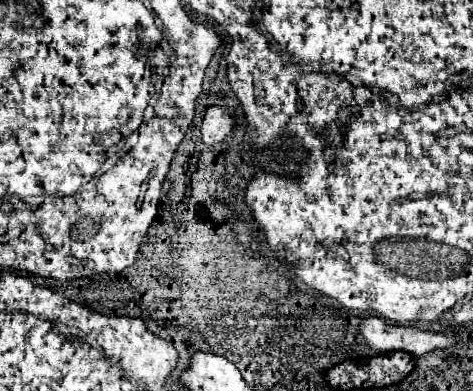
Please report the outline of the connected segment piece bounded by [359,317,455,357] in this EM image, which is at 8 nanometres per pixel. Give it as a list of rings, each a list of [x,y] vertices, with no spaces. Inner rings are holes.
[[[367,317],[359,325],[359,335],[363,343],[375,351],[405,351],[413,357],[429,353],[433,349],[445,349],[455,343],[455,339],[421,331],[411,325],[389,325],[379,317]]]

